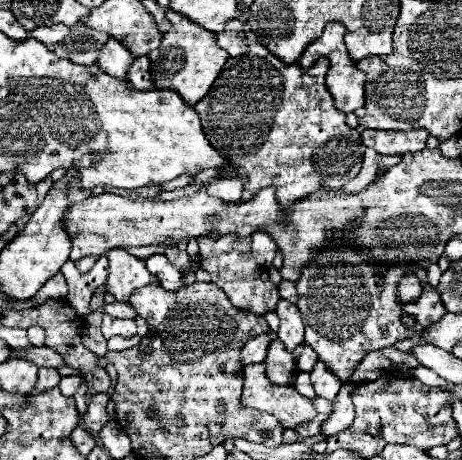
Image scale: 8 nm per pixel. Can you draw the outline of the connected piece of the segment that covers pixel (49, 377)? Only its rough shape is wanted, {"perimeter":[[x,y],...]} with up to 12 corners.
{"perimeter":[[41,369],[31,395],[57,387],[57,369]]}

